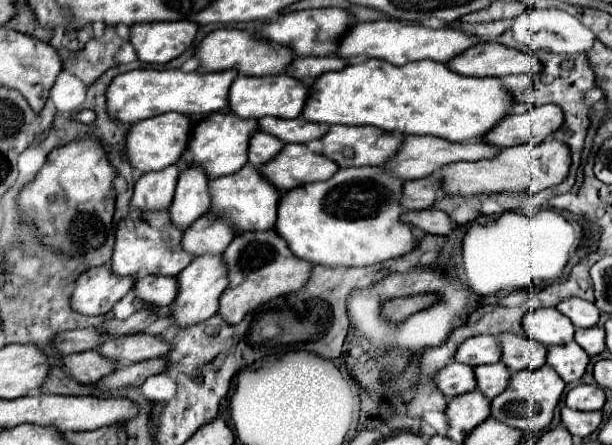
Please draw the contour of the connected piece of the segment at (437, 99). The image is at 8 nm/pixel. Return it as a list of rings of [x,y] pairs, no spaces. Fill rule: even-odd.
[[[368,59],[344,67],[342,71],[330,71],[314,79],[316,93],[310,95],[302,115],[312,123],[328,125],[374,125],[384,131],[400,131],[404,135],[436,135],[448,141],[480,141],[500,119],[510,115],[512,93],[496,77],[464,77],[454,73],[436,61],[414,61],[396,67],[382,59]],[[444,131],[484,131],[484,133],[444,133]]]

